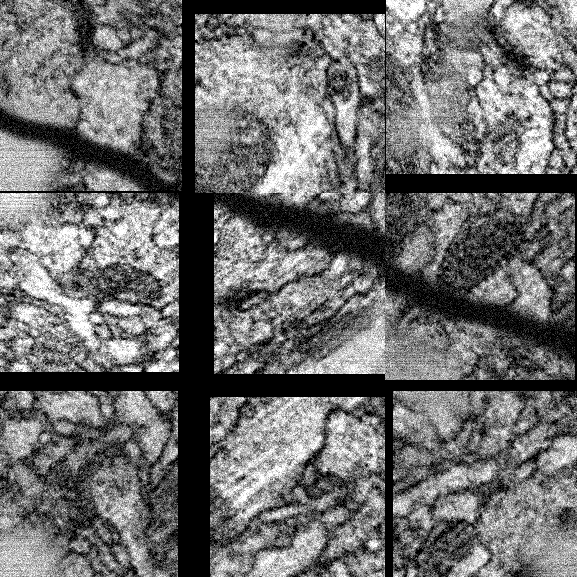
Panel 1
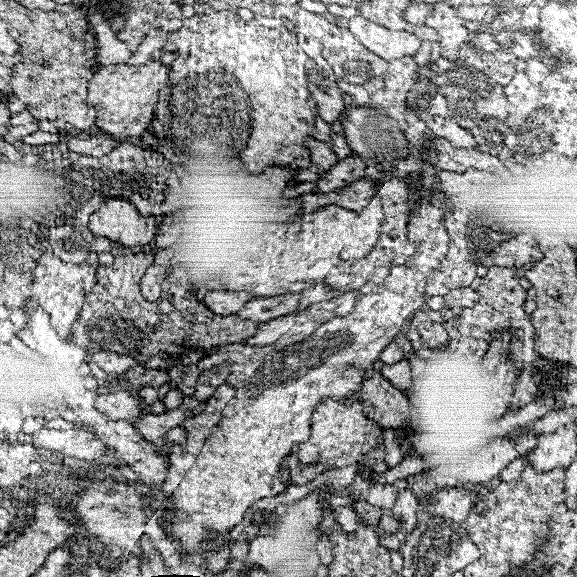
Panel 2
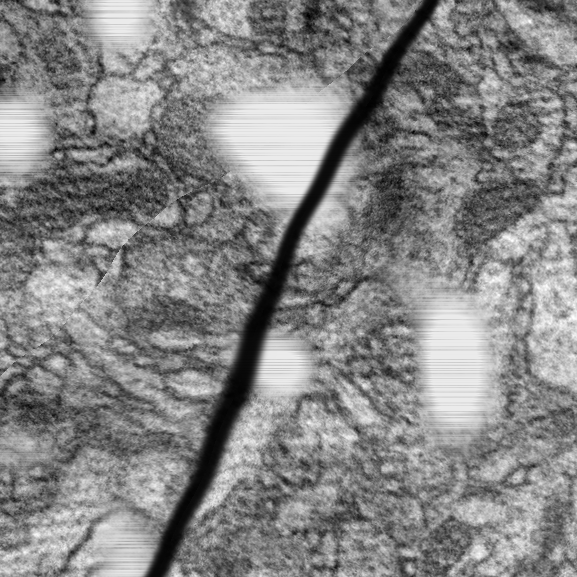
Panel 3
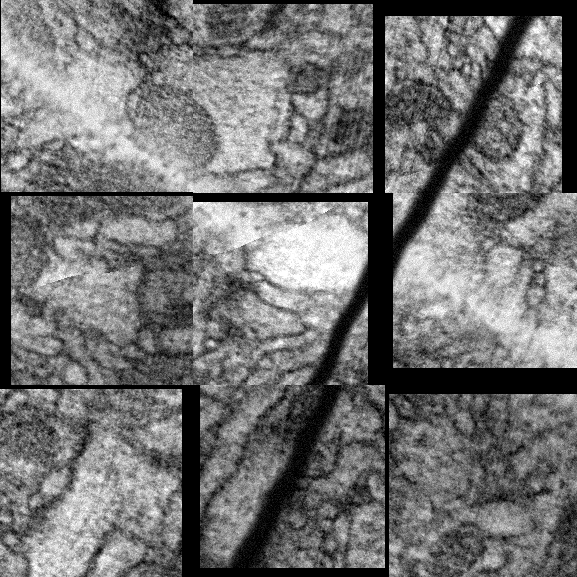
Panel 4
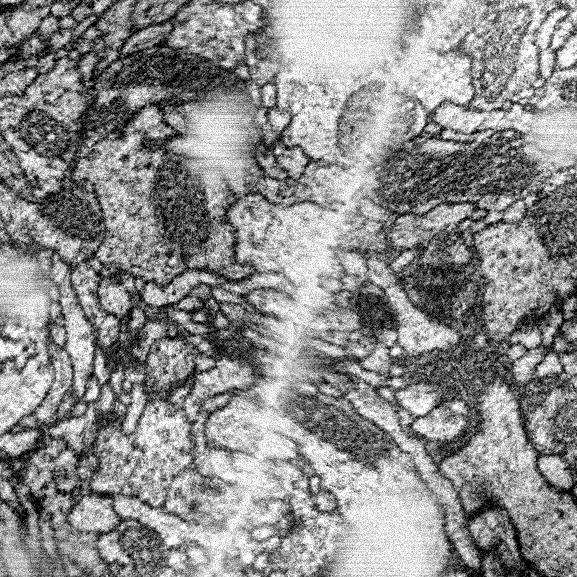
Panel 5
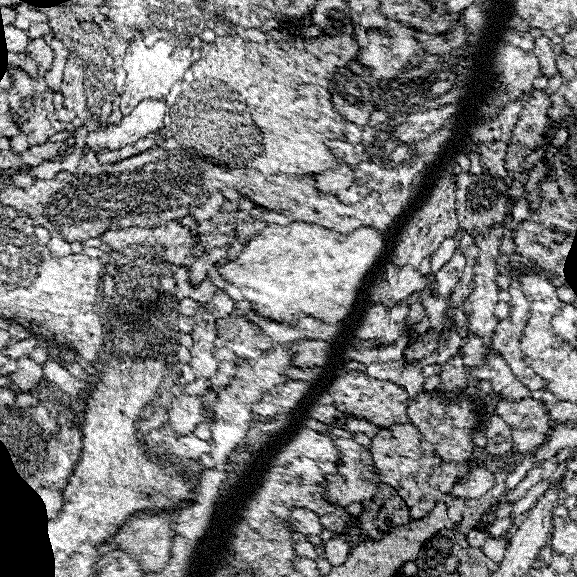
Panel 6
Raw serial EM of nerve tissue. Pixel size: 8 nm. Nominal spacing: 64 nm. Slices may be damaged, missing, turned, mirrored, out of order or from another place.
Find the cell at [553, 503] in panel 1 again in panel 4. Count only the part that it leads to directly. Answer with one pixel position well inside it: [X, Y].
[566, 490]

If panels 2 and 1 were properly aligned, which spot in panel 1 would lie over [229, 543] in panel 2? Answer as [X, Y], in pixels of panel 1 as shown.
[230, 555]

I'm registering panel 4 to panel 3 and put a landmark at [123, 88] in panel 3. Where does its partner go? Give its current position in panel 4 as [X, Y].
[98, 71]

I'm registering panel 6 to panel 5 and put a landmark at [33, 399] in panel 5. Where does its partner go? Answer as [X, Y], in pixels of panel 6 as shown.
[540, 368]

